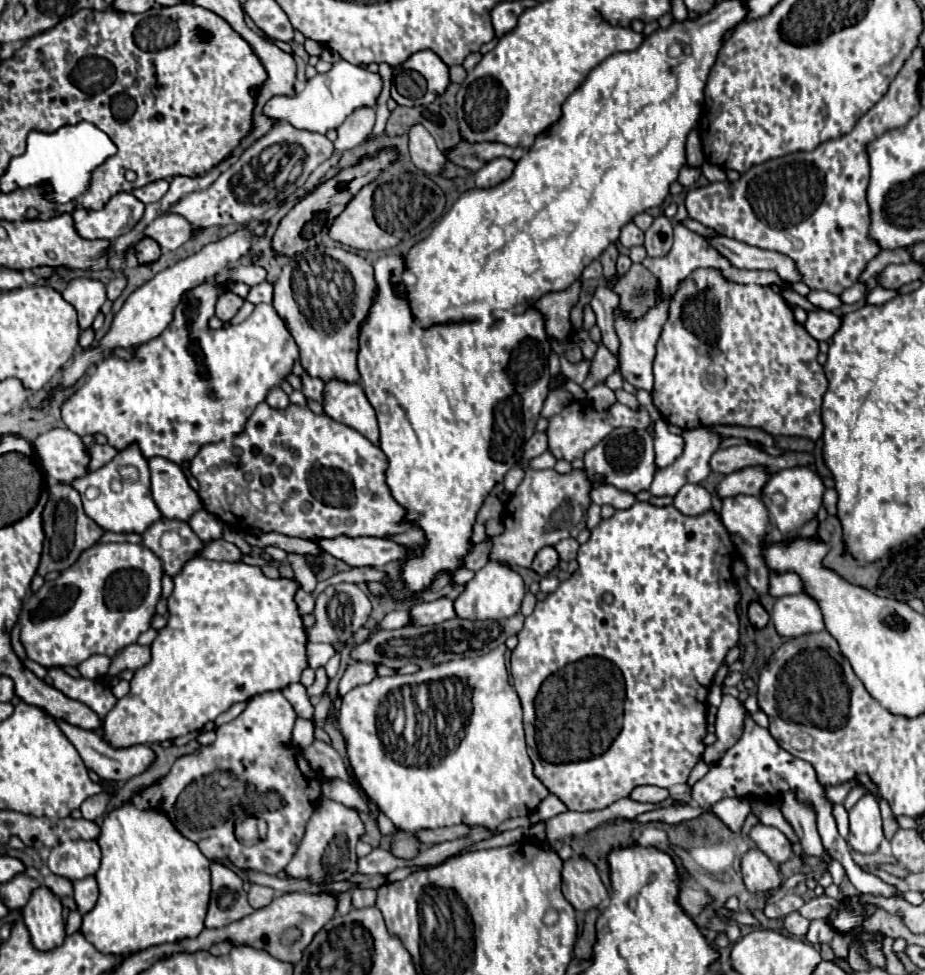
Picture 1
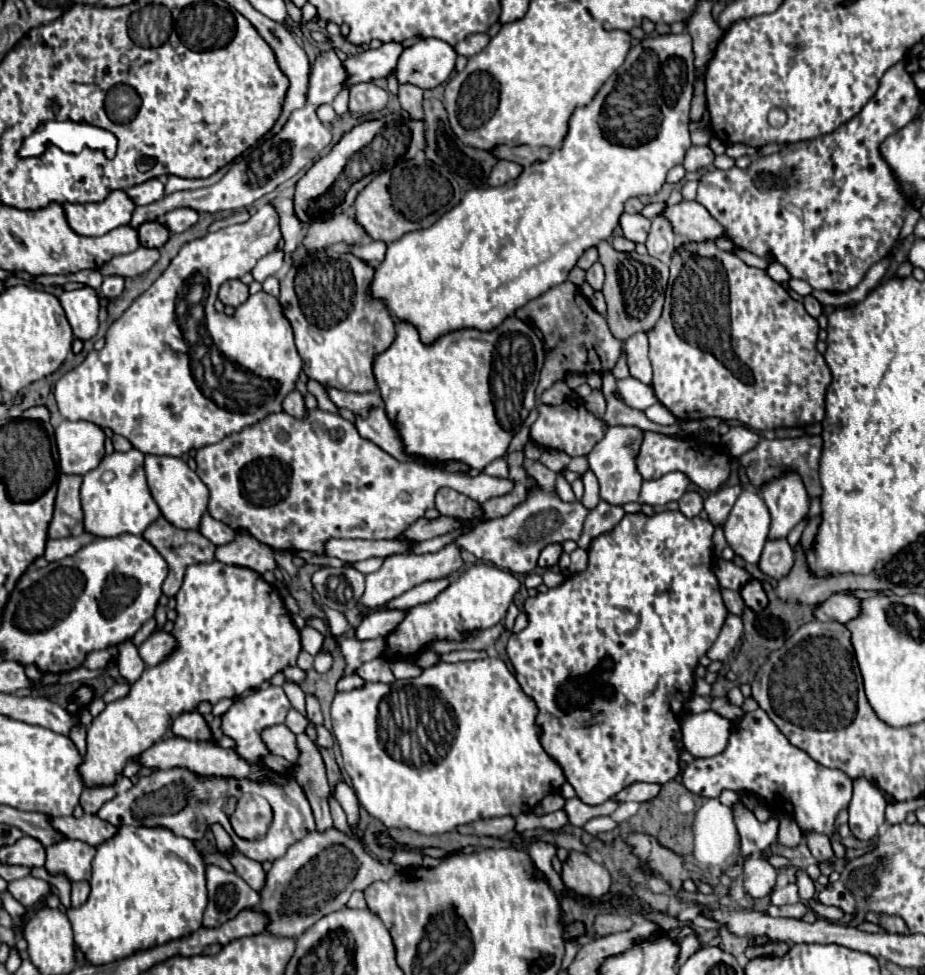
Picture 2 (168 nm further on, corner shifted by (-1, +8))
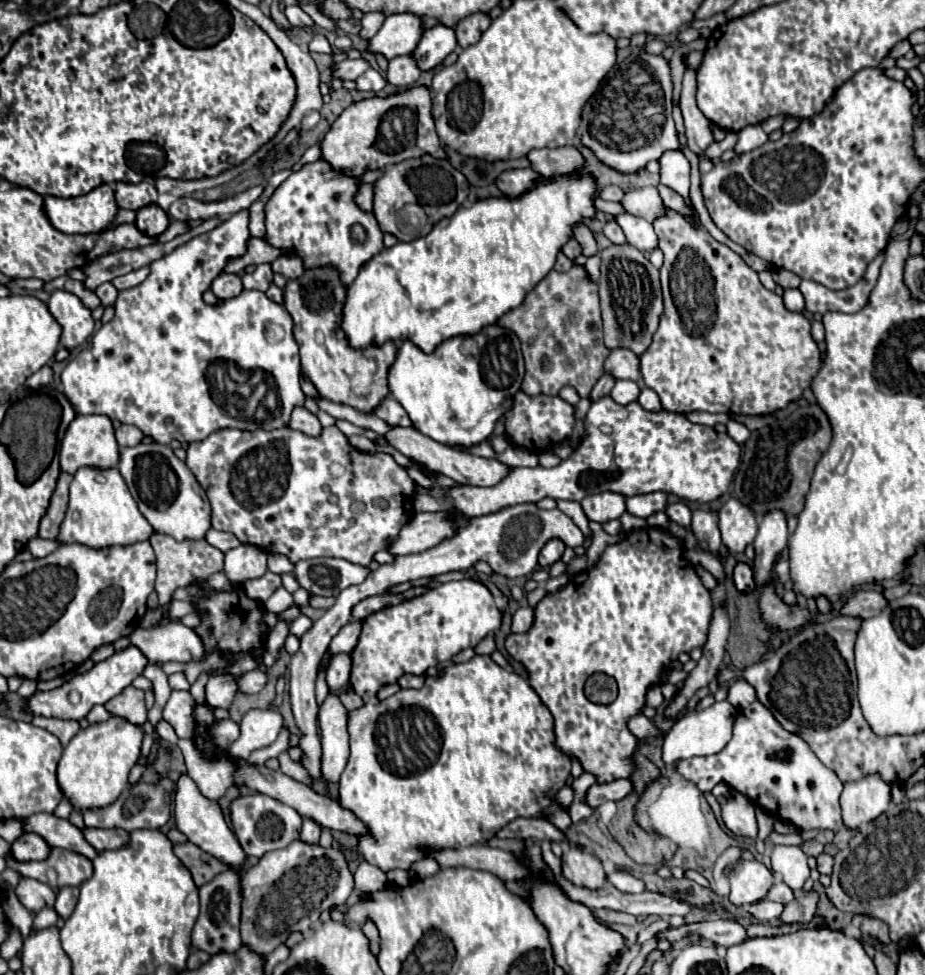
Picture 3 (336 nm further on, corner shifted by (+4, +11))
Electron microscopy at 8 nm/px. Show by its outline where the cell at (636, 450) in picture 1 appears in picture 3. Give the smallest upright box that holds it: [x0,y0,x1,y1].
[581,492,625,524]

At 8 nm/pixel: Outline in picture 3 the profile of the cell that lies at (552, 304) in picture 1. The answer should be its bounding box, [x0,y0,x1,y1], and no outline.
[497,264,609,398]

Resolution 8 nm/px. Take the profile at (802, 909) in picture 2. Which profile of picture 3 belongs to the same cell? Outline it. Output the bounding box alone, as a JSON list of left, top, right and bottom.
[747,900,783,922]

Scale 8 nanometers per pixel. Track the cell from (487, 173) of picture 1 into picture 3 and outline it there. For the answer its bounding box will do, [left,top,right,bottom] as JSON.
[495,170,541,198]

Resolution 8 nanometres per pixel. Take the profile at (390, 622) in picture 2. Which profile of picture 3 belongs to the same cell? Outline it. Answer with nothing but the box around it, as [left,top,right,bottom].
[329,622,361,658]

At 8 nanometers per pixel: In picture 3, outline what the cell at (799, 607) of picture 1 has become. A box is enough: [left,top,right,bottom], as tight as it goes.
[843,588,887,620]

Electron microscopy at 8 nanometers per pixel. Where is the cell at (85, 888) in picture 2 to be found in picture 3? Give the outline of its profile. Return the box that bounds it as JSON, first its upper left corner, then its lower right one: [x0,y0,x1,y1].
[55,888,79,920]

